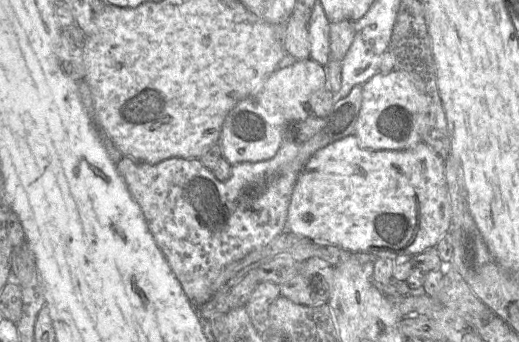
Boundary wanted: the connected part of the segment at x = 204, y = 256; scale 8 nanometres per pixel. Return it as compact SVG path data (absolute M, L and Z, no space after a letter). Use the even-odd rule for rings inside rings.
M362 85L351 89L347 97L337 101L326 117L311 115L303 122L291 122L284 128L284 139L276 155L266 161L242 162L231 166L226 181L218 180L199 158L172 157L158 163L147 163L122 156L116 168L142 210L147 226L181 287L195 307L212 296L212 284L229 263L269 243L287 228L291 195L308 160L320 149L354 134L362 104Z

